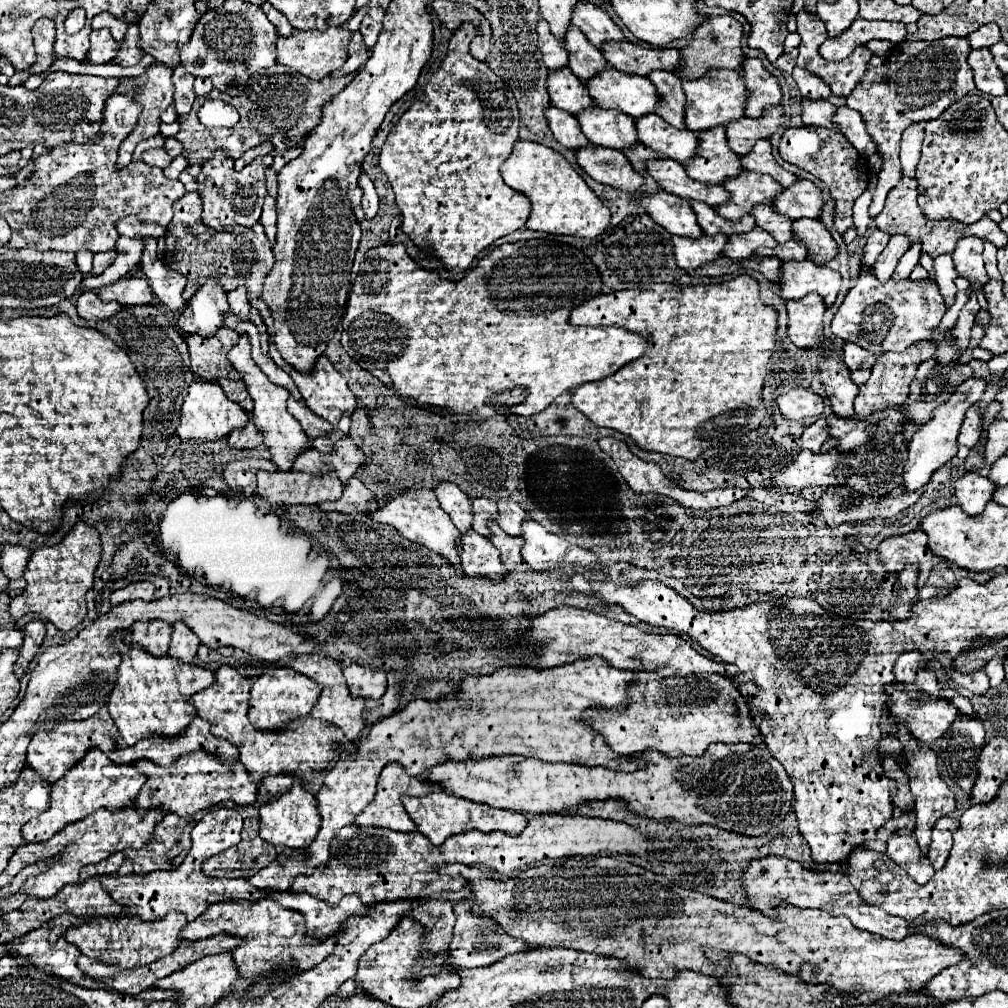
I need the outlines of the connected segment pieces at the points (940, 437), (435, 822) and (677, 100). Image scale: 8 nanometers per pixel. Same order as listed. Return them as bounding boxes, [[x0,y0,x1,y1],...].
[[904,379,986,489],[402,791,528,847],[648,71,686,129]]

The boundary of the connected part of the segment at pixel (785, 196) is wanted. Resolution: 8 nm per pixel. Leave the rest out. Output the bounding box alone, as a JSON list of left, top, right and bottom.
[772,179,822,221]

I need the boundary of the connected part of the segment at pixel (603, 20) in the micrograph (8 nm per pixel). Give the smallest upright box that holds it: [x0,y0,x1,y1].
[572,1,624,47]

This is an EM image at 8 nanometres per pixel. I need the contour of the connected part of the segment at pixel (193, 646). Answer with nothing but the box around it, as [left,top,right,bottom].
[168,623,200,663]

